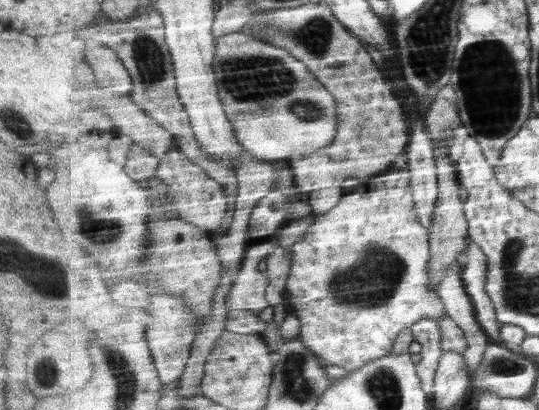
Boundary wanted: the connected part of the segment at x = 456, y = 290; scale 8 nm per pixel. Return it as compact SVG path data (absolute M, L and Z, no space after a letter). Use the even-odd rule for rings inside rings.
M462 261L449 266L447 274L443 277L445 280L441 281L439 293L447 312L464 329L466 337L471 341L470 349L464 355L474 371L482 366L484 354L493 341L478 320L476 305L466 288L463 270Z

